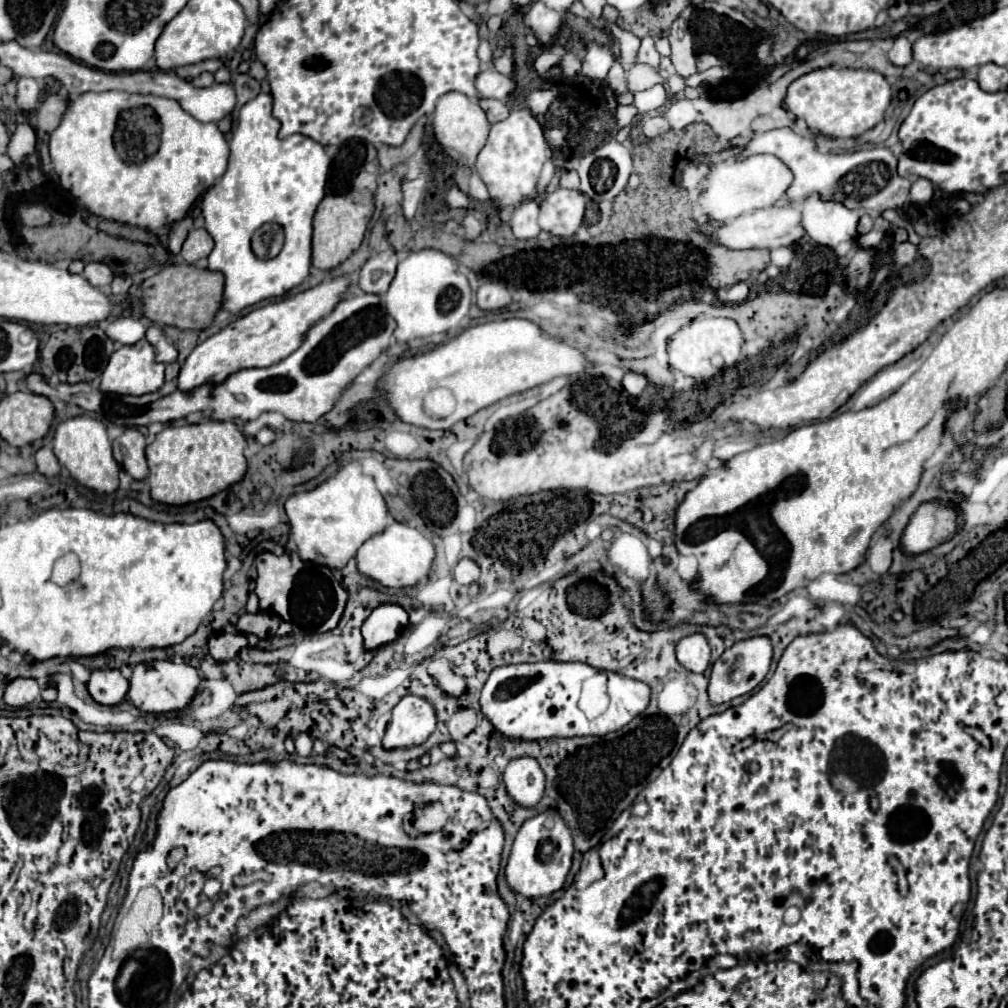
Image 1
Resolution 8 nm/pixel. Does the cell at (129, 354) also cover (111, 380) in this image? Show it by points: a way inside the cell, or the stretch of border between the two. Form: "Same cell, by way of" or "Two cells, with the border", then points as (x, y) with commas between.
Same cell, by way of (127, 369)

